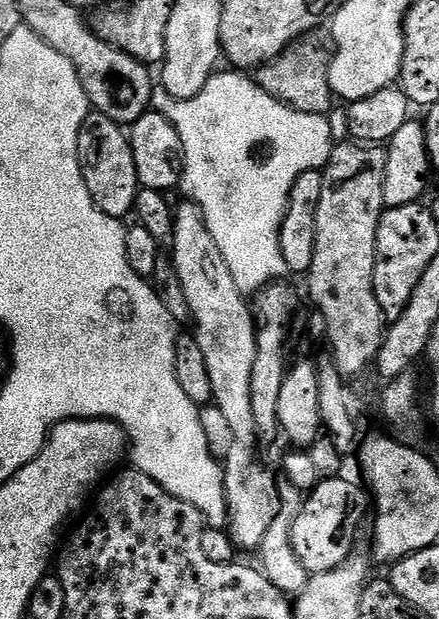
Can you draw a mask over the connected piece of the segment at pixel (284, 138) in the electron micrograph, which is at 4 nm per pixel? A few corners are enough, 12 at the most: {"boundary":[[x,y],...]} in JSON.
{"boundary":[[253,77],[150,105],[183,195],[242,294],[287,277],[292,184],[325,167],[327,115]]}

